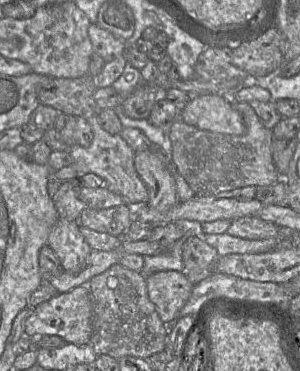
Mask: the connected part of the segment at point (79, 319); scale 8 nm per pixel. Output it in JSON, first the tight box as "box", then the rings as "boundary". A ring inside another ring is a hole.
{"box":[24,285,93,346],"boundary":[[[88,285],[58,293],[50,300],[38,305],[26,320],[24,332],[32,338],[56,335],[69,344],[78,346],[89,344],[93,334],[93,306]]]}

